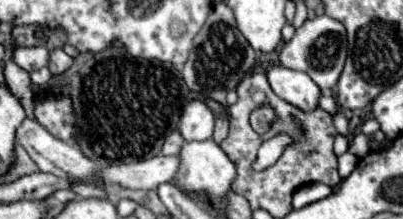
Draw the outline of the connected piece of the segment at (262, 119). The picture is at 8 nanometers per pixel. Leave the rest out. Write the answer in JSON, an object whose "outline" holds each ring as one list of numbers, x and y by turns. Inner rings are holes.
{"outline":[[261,105,261,107,253,109,251,117,249,117,251,127,261,135,271,127,273,121,275,121,275,109,271,105]]}

